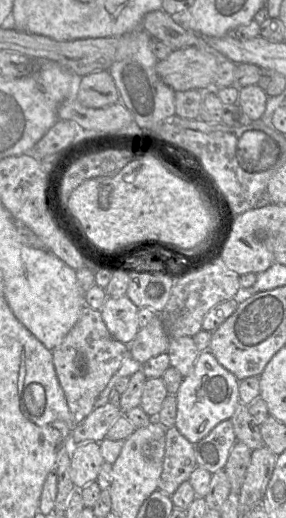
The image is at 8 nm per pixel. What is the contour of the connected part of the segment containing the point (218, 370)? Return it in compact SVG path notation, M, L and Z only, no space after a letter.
M201 351L195 364L177 391L175 427L191 443L196 444L220 422L230 419L239 402L239 380L224 368L209 351Z

